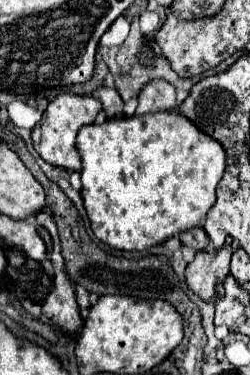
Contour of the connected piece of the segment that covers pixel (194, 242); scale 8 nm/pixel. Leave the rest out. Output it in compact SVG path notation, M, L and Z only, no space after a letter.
M195 227L195 229L191 229L191 231L181 233L179 239L181 239L181 243L183 243L185 247L191 247L191 249L195 249L195 251L203 251L203 249L207 247L207 243L209 243L209 239L207 239L207 235L205 235L205 231L203 231L201 227Z

